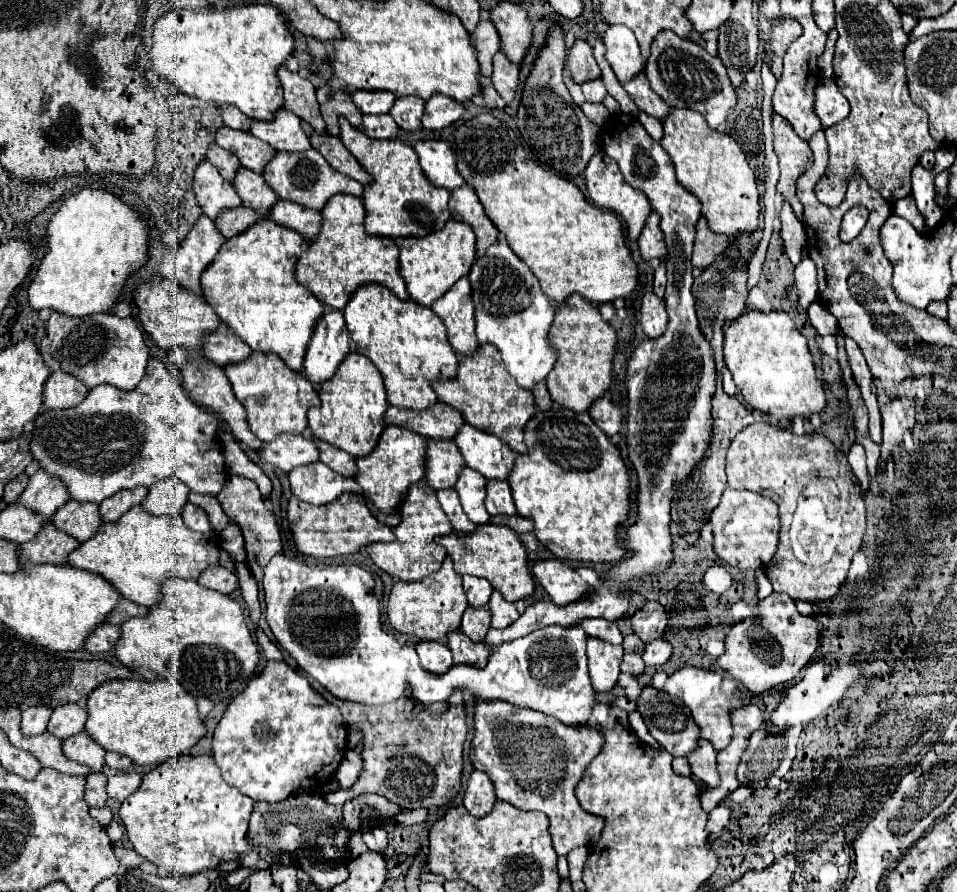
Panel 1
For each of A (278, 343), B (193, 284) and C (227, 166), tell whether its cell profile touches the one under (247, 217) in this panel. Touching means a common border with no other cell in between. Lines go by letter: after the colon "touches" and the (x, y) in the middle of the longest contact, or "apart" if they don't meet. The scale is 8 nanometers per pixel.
A: touches (244, 230)
B: touches (219, 231)
C: apart

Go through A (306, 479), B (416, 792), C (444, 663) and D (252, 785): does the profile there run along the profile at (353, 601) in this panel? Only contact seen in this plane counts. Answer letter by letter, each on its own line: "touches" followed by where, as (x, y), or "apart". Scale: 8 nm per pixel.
A: apart
B: touches (378, 704)
C: touches (425, 669)
D: touches (301, 670)

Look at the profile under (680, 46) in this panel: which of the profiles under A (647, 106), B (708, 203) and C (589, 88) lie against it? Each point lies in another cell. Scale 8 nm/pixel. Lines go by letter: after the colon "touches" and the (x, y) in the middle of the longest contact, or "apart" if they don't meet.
A: touches (655, 91)
B: touches (697, 112)
C: apart

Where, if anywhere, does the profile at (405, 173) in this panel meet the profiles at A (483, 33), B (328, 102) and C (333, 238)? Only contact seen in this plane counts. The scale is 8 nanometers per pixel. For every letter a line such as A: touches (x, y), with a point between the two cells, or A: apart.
A: apart
B: touches (350, 123)
C: touches (364, 226)

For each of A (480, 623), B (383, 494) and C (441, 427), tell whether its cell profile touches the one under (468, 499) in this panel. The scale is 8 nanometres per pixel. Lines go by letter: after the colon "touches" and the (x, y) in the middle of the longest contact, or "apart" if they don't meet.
A: apart
B: apart
C: apart

